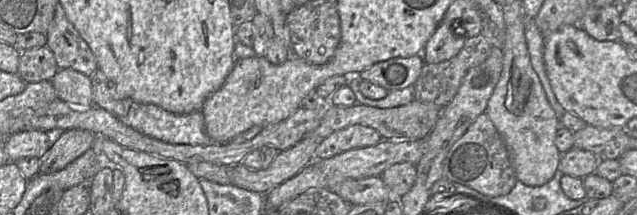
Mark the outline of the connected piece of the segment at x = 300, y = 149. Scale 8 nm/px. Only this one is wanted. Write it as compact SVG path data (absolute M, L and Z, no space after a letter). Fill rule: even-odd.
M307 135L293 147L280 151L264 170L250 170L243 164L232 169L231 184L261 195L298 174L303 168L322 160L315 154L324 139Z

